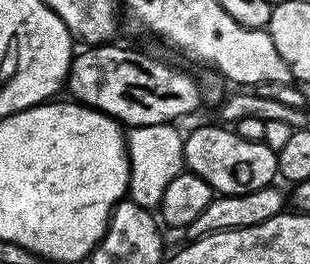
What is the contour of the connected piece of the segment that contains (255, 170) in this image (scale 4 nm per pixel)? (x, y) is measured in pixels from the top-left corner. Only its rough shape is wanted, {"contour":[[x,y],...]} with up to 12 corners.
{"contour":[[230,127],[186,133],[186,171],[220,196],[272,187],[277,153]]}

